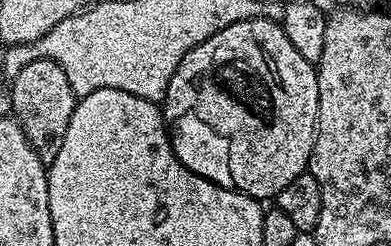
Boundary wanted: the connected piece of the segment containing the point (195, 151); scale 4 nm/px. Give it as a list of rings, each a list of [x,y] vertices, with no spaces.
[[[251,17],[238,23],[230,23],[230,27],[222,27],[210,39],[198,43],[178,63],[178,71],[170,79],[162,98],[162,112],[164,124],[168,126],[168,138],[172,141],[172,150],[177,159],[190,171],[202,175],[208,181],[220,185],[223,189],[236,189],[248,197],[257,199],[275,199],[282,187],[287,187],[298,175],[308,169],[308,160],[314,151],[316,138],[316,120],[318,119],[318,79],[316,65],[304,58],[286,39],[286,31],[280,21],[271,21],[269,18]]]

